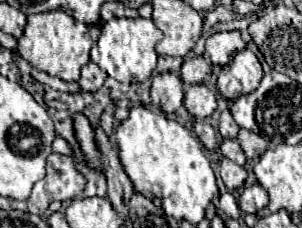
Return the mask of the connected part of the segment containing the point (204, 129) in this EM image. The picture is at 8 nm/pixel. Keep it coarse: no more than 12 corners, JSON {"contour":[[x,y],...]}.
{"contour":[[204,119],[194,121],[194,133],[206,149],[216,147],[216,131]]}

